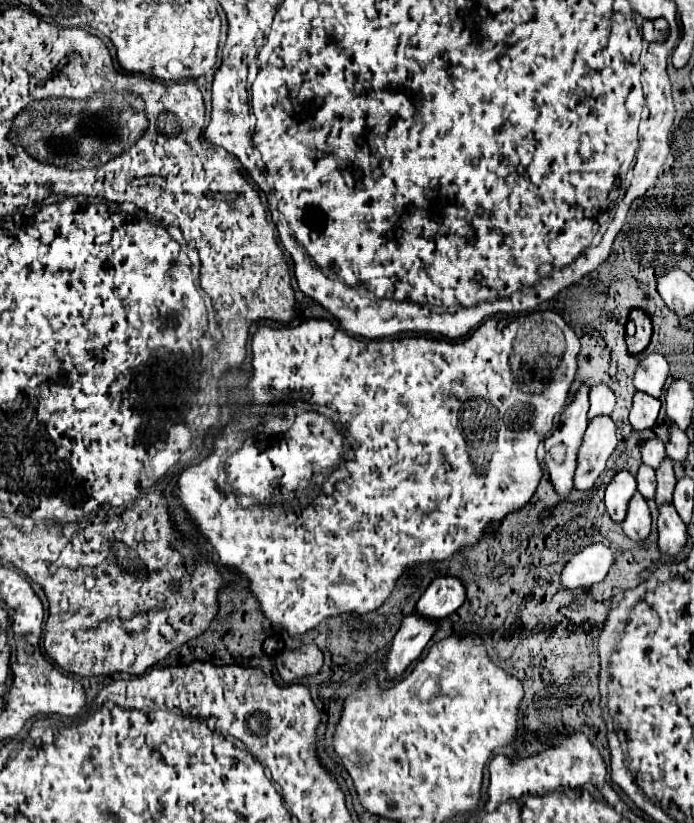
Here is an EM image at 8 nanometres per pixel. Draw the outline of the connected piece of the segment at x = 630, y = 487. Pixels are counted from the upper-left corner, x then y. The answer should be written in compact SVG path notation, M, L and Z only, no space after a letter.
M627 470L617 472L607 484L605 506L615 522L623 522L623 514L627 514L627 502L631 500L631 494L635 494L635 490L637 490L635 478Z

